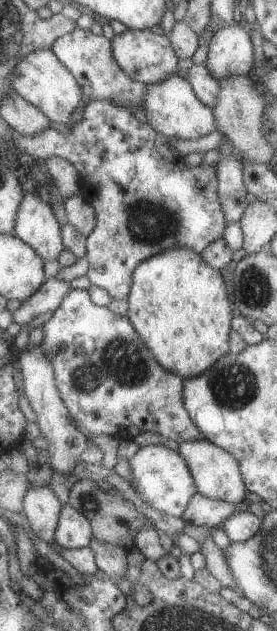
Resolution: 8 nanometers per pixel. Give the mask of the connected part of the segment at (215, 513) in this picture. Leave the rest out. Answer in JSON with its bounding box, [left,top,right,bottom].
[182,492,238,528]

